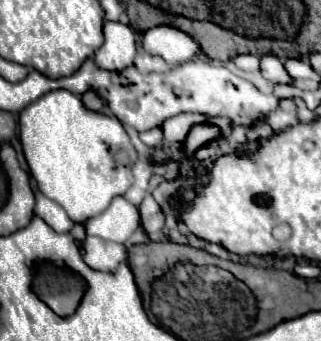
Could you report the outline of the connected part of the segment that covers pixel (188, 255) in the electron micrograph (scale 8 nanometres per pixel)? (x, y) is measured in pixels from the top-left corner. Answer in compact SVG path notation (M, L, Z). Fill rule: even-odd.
M144 242L128 248L128 266L134 272L146 310L152 296L152 282L180 262L192 262L198 266L210 264L210 254L206 250L196 250L174 242Z

